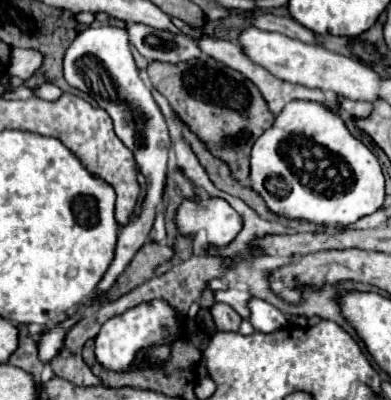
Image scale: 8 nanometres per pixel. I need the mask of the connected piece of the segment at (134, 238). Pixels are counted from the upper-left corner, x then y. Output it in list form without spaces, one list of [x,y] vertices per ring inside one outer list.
[[[113,24],[89,26],[87,30],[77,34],[77,38],[71,42],[71,46],[65,52],[63,70],[65,70],[65,80],[73,88],[89,94],[111,116],[111,120],[115,124],[117,138],[133,152],[137,166],[139,166],[139,172],[147,178],[147,198],[143,202],[141,214],[137,218],[133,218],[131,224],[121,228],[119,238],[117,238],[115,258],[113,258],[109,270],[105,272],[103,280],[97,284],[97,290],[85,302],[81,302],[71,314],[63,316],[55,324],[45,326],[43,332],[37,336],[39,360],[45,364],[49,364],[57,354],[61,354],[69,328],[75,326],[89,308],[93,308],[95,304],[103,302],[103,298],[107,298],[107,294],[113,288],[113,284],[117,282],[117,278],[125,272],[125,268],[129,266],[129,262],[133,260],[137,250],[145,244],[145,238],[147,238],[147,234],[153,226],[153,220],[155,220],[157,206],[161,204],[161,194],[163,194],[165,176],[167,176],[169,144],[171,144],[165,118],[163,118],[151,90],[139,78],[139,70],[137,70],[137,64],[135,64],[133,54],[131,54],[131,42],[129,42],[129,34],[127,34],[125,26],[113,26]]]

